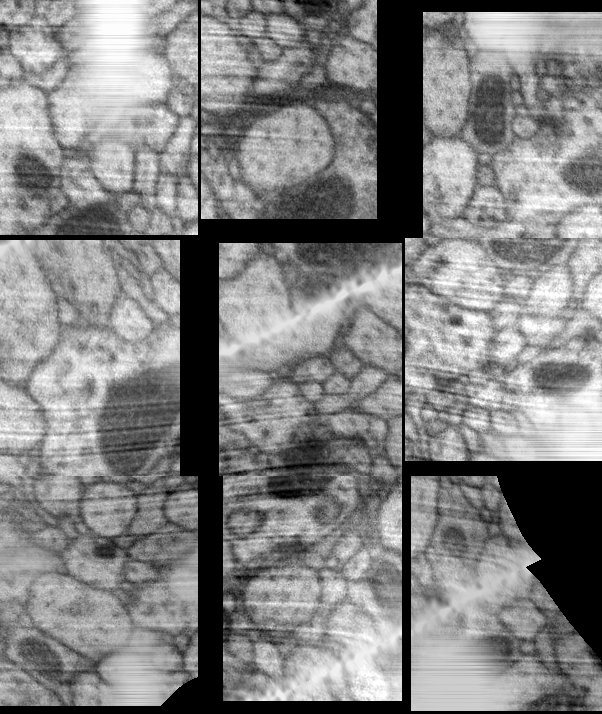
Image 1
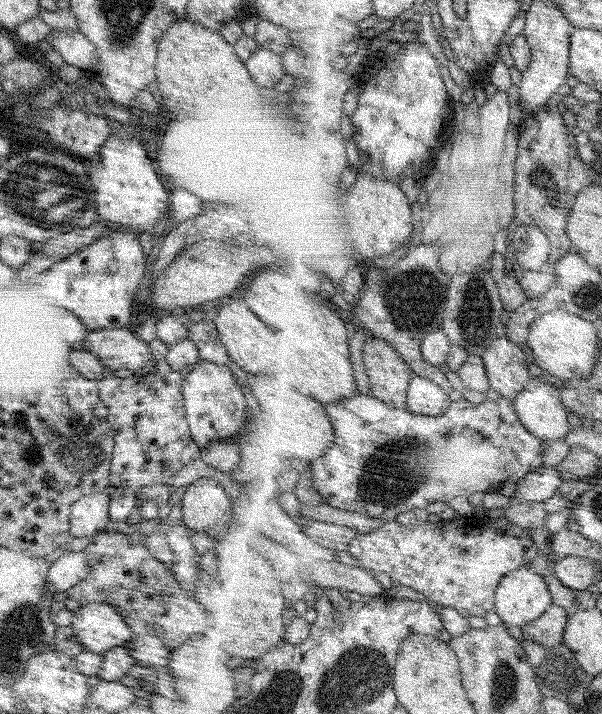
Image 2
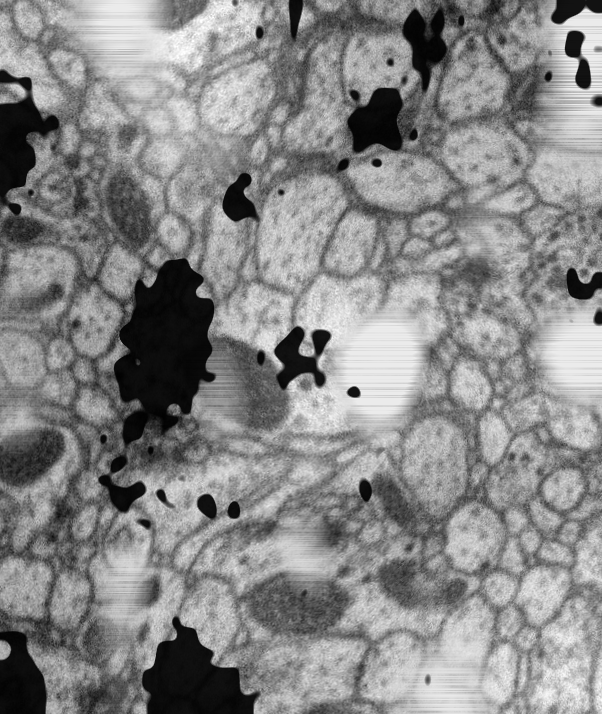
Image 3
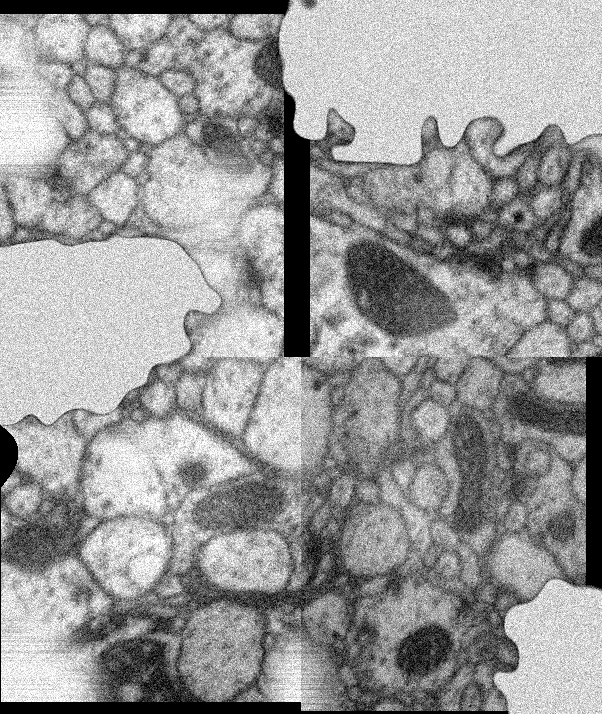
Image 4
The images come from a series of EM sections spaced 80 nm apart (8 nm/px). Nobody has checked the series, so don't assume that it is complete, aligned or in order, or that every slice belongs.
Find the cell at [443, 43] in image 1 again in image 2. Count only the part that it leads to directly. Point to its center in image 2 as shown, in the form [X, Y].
[249, 606]

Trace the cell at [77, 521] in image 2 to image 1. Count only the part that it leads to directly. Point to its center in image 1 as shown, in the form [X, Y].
[35, 45]

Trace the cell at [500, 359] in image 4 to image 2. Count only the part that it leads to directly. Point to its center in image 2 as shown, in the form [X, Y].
[538, 409]

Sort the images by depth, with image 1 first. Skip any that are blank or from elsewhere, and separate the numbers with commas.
1, 4, 3, 2

